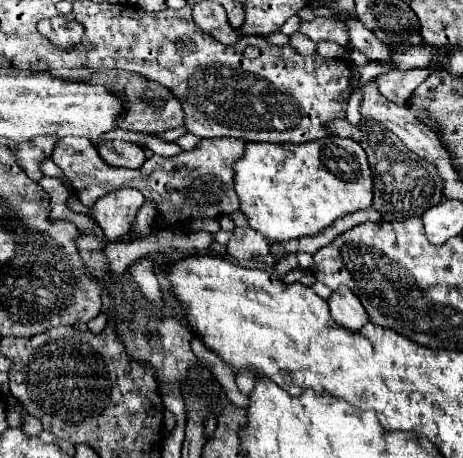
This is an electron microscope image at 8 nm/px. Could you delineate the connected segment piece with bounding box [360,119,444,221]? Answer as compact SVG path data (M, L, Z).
M360 121L364 127L364 139L360 145L368 155L368 163L374 177L374 209L378 209L384 221L422 217L432 205L438 205L444 197L444 181L438 175L436 165L420 159L414 151L404 147L404 143L388 129L372 121Z

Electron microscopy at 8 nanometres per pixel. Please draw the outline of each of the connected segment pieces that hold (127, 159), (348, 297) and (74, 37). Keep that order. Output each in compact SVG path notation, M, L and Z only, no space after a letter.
M114 139L114 141L100 141L96 145L96 149L100 151L100 157L112 165L112 167L128 167L128 169L138 169L146 157L144 151L140 147L136 147L134 143L122 141L122 139Z
M338 287L330 295L328 305L330 305L332 319L338 325L348 327L352 331L358 331L368 321L368 313L364 311L360 299L348 287Z
M62 15L42 19L42 21L38 23L38 31L40 31L46 39L50 39L52 43L56 43L56 45L60 45L60 47L78 43L80 37L82 37L82 27L80 27L78 23L66 21Z

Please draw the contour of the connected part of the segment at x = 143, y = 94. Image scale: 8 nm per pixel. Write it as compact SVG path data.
M98 71L96 75L92 75L88 79L88 83L108 83L108 87L112 87L118 95L124 95L124 99L128 99L128 115L124 115L120 127L128 129L128 131L140 131L140 133L162 133L168 129L176 129L184 125L184 111L180 101L174 97L174 93L170 89L166 89L164 85L144 79L136 73L128 73L128 71Z

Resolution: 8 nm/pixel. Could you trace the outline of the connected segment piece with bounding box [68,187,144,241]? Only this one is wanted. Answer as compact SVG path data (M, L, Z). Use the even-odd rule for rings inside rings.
M130 187L112 191L104 197L100 197L98 203L94 203L94 207L82 205L77 196L68 198L68 207L72 211L94 217L100 223L100 227L104 229L106 237L112 241L130 233L132 223L136 219L138 209L142 207L142 203L144 203L144 195Z

